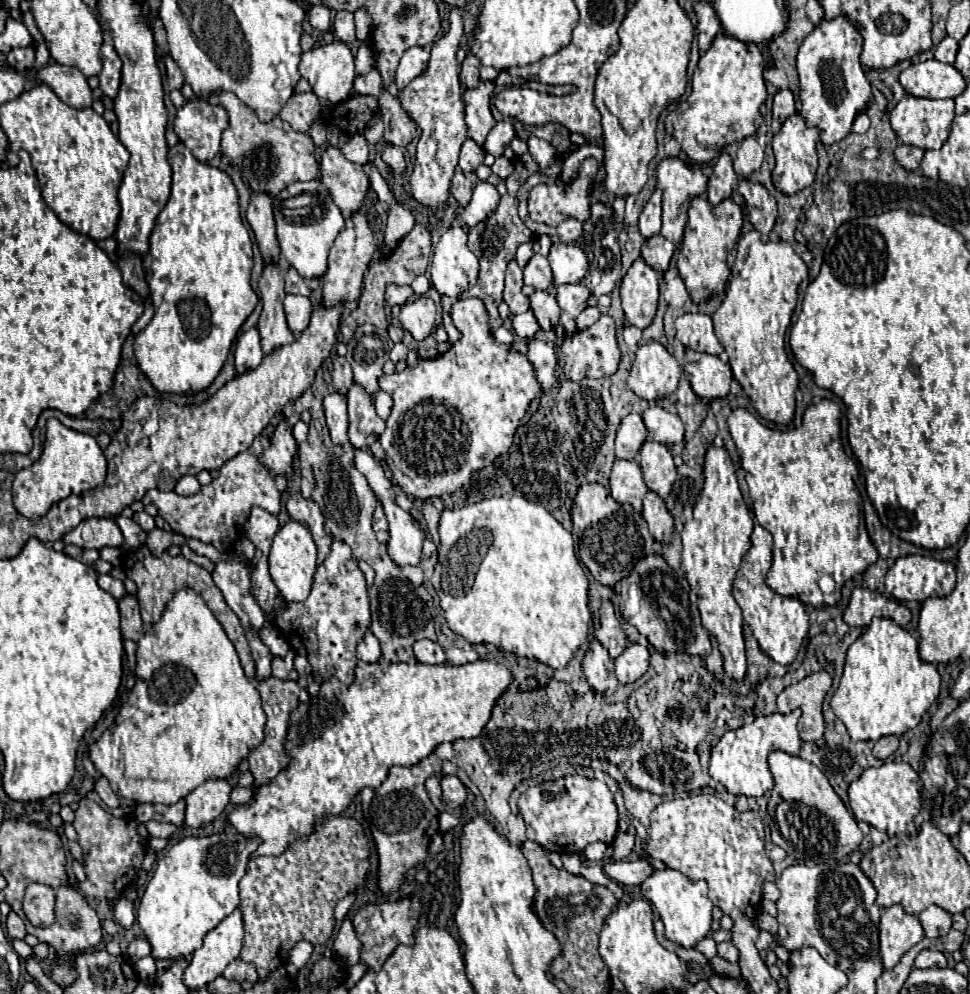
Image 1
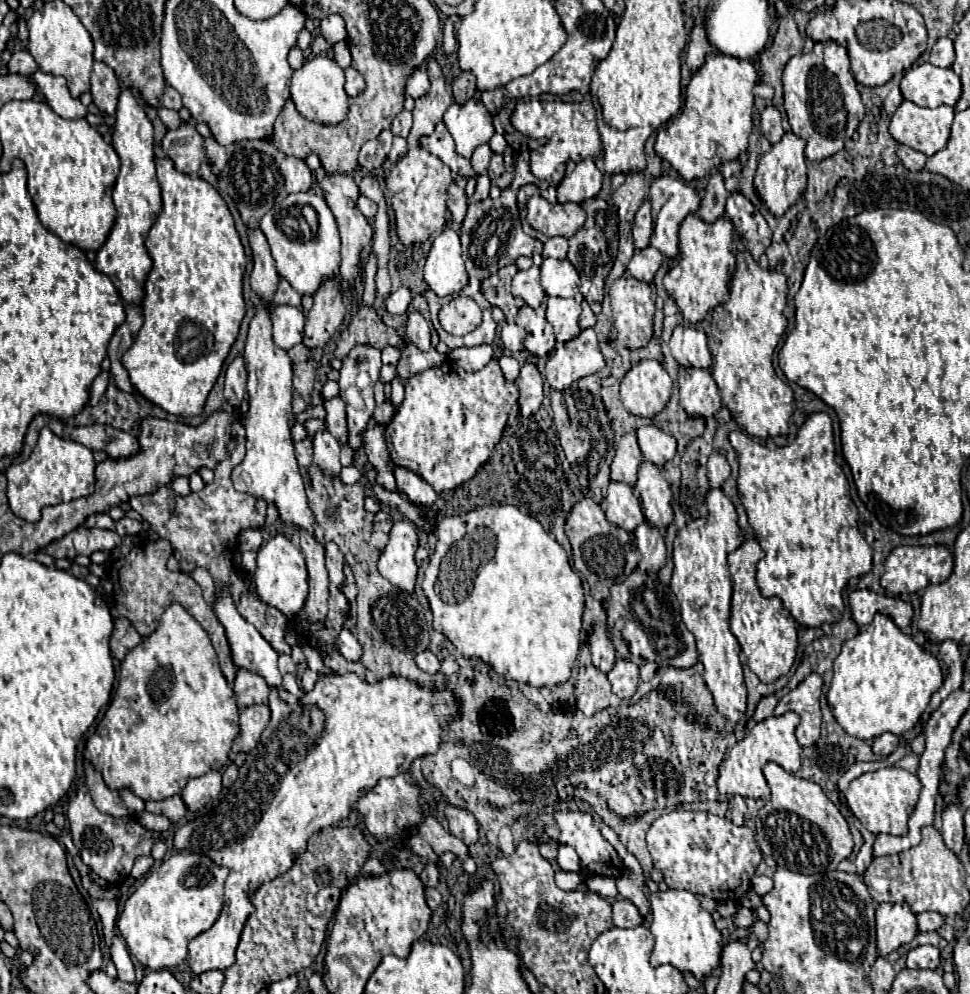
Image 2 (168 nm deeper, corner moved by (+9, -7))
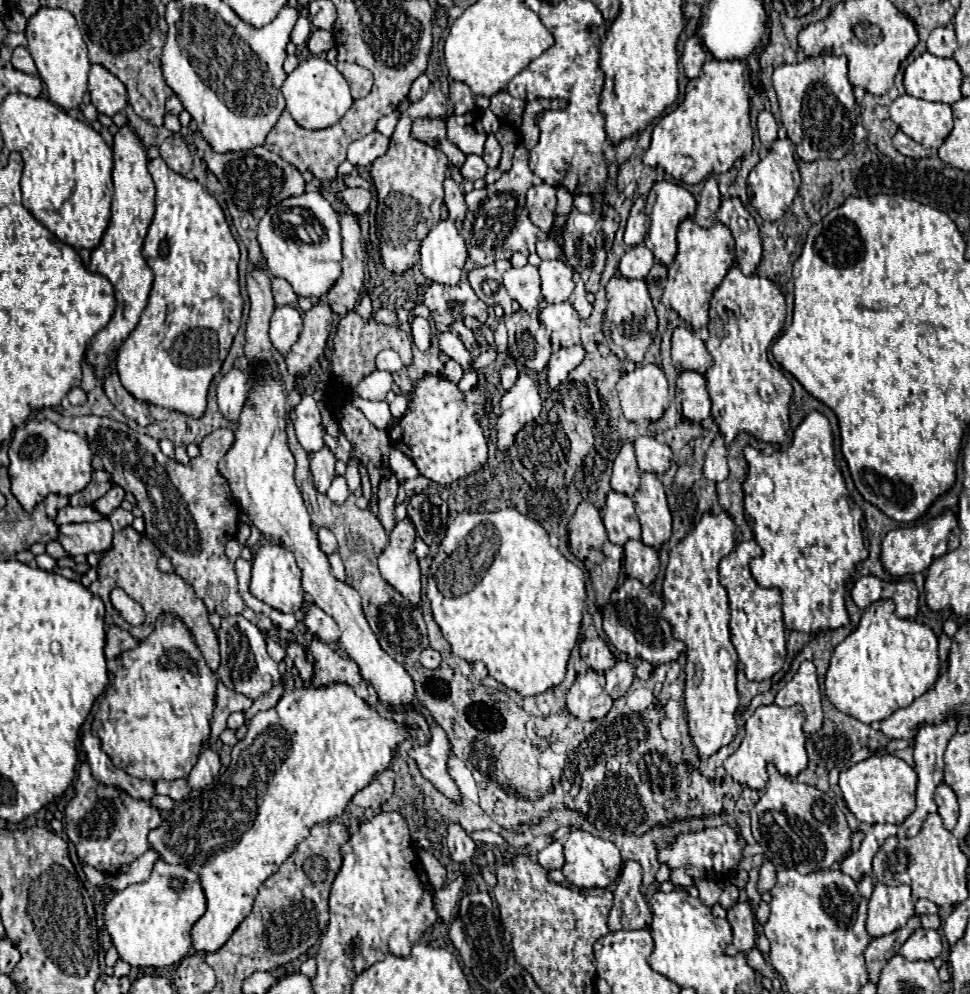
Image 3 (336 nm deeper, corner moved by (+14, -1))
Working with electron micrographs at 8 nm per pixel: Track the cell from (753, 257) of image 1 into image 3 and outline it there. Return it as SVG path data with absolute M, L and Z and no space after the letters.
M738 265L724 277L720 287L714 291L710 301L710 339L706 341L708 353L714 357L714 365L706 371L706 389L712 399L712 417L722 433L726 447L734 441L738 433L750 433L758 441L784 445L788 435L788 415L792 401L792 385L788 383L783 371L768 361L768 347L772 339L780 333L786 317L786 303L778 287L766 277L744 277Z

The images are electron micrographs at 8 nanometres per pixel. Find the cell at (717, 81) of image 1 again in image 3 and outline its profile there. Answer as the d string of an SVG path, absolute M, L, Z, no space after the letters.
M708 59L702 67L702 73L704 73L702 77L688 81L684 101L672 113L666 113L664 117L658 119L652 131L652 143L648 151L644 153L644 165L662 167L670 177L688 185L696 185L704 181L710 173L718 175L718 173L726 173L728 169L732 169L736 159L752 151L754 135L754 130L750 125L748 67L742 61Z

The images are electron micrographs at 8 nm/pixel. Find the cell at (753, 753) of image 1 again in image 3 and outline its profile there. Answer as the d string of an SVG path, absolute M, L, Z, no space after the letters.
M772 703L758 707L746 721L746 735L740 747L724 761L728 775L732 775L734 781L748 785L752 789L764 789L764 785L768 783L766 765L774 763L784 777L796 777L800 771L808 767L806 735L802 731L804 721L806 721L806 713L800 705L778 707L776 703Z

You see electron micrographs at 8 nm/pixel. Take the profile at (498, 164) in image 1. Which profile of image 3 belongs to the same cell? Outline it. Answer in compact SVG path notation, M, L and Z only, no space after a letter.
M490 133L488 139L486 139L486 145L484 145L484 155L482 155L484 161L486 161L486 165L488 167L496 167L498 161L500 161L500 153L502 153L502 147L500 147L496 135Z

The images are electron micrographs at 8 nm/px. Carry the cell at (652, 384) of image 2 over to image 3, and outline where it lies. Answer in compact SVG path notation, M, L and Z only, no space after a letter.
M642 365L624 373L618 395L628 421L658 421L668 409L668 381L660 367Z

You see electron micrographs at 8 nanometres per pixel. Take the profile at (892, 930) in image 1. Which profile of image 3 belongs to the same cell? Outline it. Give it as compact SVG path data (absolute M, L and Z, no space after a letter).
M874 883L874 893L868 903L866 931L872 937L888 935L906 925L914 915L914 899L908 885L882 885Z

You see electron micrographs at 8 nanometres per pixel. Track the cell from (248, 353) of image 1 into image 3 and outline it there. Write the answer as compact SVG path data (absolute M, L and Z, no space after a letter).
M238 367L230 369L222 377L222 381L218 385L218 407L226 421L230 421L230 423L238 421L238 417L246 405L248 391L250 391L248 379Z

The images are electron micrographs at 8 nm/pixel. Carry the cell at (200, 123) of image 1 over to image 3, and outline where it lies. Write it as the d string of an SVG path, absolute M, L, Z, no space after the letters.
M180 135L168 137L160 145L160 155L166 161L166 165L180 175L186 175L192 169L192 155L190 155L190 151Z

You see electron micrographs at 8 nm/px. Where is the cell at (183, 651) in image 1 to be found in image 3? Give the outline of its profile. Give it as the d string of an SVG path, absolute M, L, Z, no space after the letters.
M160 615L156 619L154 631L136 649L122 655L120 667L114 675L114 683L99 699L92 731L100 737L102 749L108 753L112 763L128 771L128 775L132 777L144 777L146 781L170 781L188 777L188 773L198 761L202 741L208 739L208 725L212 721L216 685L216 675L208 669L186 625L178 617Z

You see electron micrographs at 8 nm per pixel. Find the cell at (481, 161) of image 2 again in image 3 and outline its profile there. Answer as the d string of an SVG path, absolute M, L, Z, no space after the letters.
M468 155L464 165L460 167L460 175L466 179L466 181L476 181L476 179L482 179L486 175L486 163L482 157L478 155Z

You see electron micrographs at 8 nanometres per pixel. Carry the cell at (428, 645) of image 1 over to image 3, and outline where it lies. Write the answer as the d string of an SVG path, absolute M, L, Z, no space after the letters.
M424 649L422 651L422 655L420 655L420 663L426 667L426 669L436 669L438 665L440 665L440 653L438 651L434 651L434 649Z

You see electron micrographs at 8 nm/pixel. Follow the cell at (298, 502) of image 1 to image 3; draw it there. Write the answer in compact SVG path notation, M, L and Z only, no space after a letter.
M318 639L310 641L310 653L314 657L314 677L312 677L314 687L346 683L356 691L358 697L362 697L368 703L368 685L360 677L356 663L350 657L336 653Z

